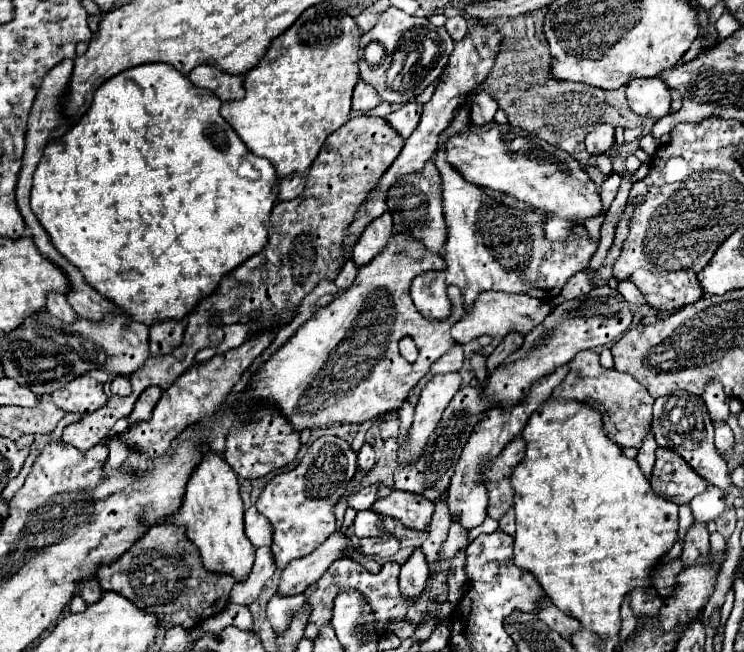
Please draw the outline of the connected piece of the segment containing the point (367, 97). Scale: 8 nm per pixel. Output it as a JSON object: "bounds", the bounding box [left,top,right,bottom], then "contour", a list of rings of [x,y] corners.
{"bounds":[352,81,380,113],"contour":[[[358,81],[356,89],[354,89],[354,97],[352,97],[352,109],[354,111],[360,111],[360,113],[366,113],[370,109],[374,109],[376,105],[380,105],[380,95],[372,89],[372,85],[364,83],[364,81]]]}

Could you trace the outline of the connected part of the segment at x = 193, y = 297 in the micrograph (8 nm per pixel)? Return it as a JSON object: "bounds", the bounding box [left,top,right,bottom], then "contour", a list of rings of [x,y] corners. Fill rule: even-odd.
{"bounds":[30,63,280,325],"contour":[[[146,63],[132,67],[108,79],[100,89],[96,89],[88,113],[64,137],[52,141],[52,145],[44,149],[40,165],[36,167],[30,205],[42,227],[52,237],[52,245],[80,269],[88,285],[92,285],[106,299],[114,301],[118,309],[126,311],[138,323],[152,325],[154,321],[166,319],[184,321],[184,317],[194,311],[198,301],[208,297],[220,285],[224,275],[240,267],[246,259],[260,253],[260,249],[268,245],[270,213],[280,193],[280,179],[274,165],[268,159],[256,157],[226,123],[226,119],[220,115],[220,105],[222,101],[218,97],[206,93],[204,89],[194,89],[194,85],[182,73],[172,69],[172,65]]]}

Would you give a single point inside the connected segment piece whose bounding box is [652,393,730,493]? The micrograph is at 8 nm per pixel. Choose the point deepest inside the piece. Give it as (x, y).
(681, 422)

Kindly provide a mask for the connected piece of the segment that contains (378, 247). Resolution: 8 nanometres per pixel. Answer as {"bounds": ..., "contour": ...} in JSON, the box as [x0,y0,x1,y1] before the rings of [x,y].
{"bounds":[352,211,392,267],"contour":[[[386,211],[384,215],[374,219],[372,225],[368,225],[368,229],[364,229],[352,253],[352,261],[358,267],[370,263],[384,249],[390,235],[392,235],[392,215]]]}

